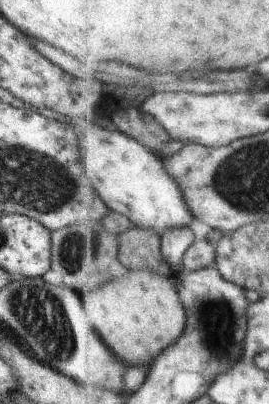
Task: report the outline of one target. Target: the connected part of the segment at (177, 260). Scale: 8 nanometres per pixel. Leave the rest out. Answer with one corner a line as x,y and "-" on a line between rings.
189,228
167,230
161,239
161,255
176,270
176,276
184,271
183,258
186,251
195,243
194,233

